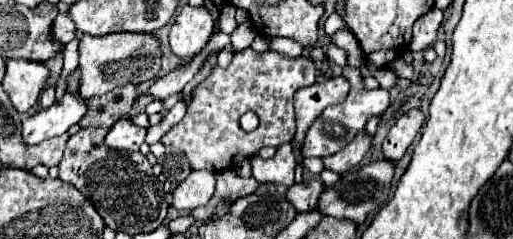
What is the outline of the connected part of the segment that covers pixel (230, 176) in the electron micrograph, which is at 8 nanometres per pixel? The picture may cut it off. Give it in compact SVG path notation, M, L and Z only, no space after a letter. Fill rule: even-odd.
M224 169L216 173L216 193L210 199L210 203L202 209L194 209L191 213L192 217L196 217L196 221L204 221L210 219L212 215L216 215L224 205L234 203L236 199L254 193L258 187L258 181L254 181L254 177L250 179L242 179L240 175L236 175L234 169Z

